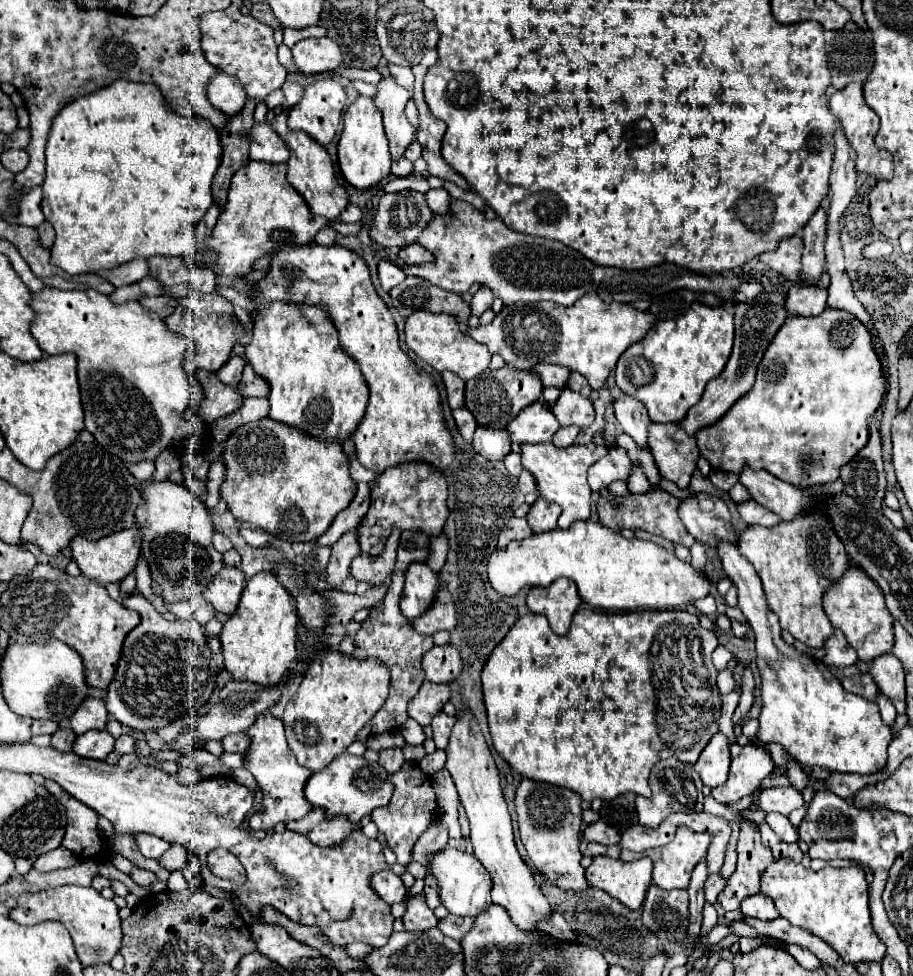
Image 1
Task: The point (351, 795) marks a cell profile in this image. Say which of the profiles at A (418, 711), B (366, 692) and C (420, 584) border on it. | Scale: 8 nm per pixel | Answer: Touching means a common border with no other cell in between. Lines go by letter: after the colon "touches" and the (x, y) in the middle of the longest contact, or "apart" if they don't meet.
A: apart
B: touches (330, 761)
C: apart

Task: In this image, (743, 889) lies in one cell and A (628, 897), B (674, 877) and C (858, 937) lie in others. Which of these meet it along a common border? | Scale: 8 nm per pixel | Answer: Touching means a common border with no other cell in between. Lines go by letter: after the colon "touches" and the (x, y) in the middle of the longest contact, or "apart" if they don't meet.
A: apart
B: apart
C: touches (762, 873)

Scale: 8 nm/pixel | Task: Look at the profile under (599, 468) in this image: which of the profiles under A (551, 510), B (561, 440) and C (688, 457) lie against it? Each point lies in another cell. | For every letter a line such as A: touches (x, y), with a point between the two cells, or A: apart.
A: apart
B: apart
C: apart

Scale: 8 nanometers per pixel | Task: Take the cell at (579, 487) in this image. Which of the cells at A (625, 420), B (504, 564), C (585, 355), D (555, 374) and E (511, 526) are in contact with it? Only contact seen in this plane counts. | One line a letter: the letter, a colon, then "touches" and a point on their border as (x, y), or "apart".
A: apart
B: touches (571, 524)
C: apart
D: apart
E: apart

